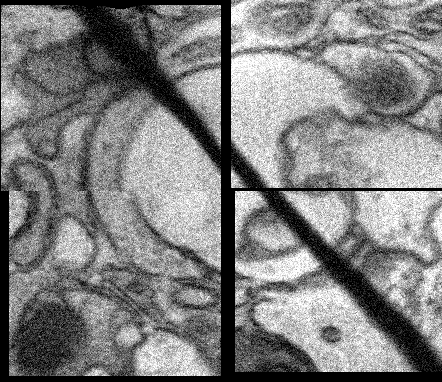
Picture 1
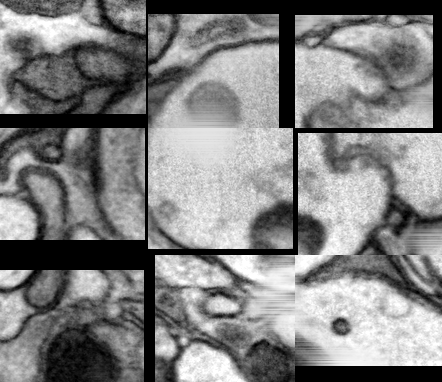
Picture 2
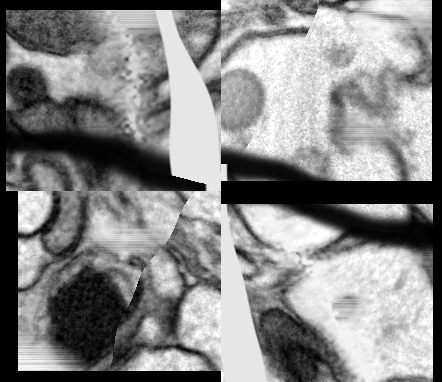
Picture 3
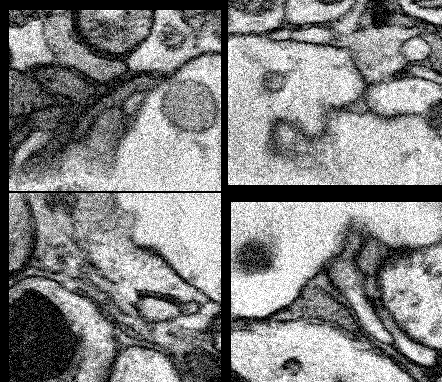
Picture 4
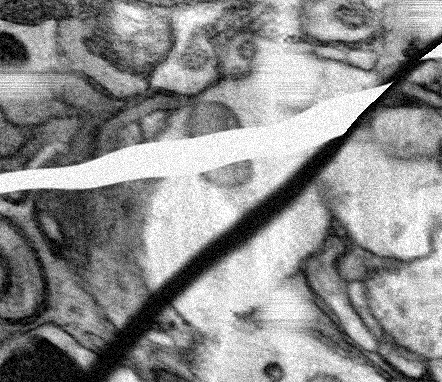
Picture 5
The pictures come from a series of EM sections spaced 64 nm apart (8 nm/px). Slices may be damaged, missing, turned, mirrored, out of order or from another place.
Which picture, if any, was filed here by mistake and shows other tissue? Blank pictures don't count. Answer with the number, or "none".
none

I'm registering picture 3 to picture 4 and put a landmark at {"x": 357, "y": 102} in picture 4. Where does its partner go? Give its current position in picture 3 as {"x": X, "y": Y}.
{"x": 420, "y": 76}

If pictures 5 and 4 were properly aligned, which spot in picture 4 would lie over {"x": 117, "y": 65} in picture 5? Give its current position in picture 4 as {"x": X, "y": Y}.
{"x": 97, "y": 50}

